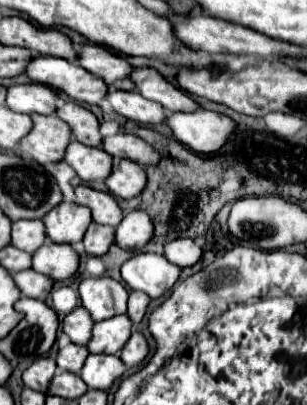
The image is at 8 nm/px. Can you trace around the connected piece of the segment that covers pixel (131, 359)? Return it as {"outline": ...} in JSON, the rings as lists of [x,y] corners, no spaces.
{"outline":[[[133,333],[131,339],[125,343],[123,351],[121,351],[121,361],[127,367],[137,367],[145,361],[145,357],[149,355],[149,345],[147,339],[141,333]]]}

